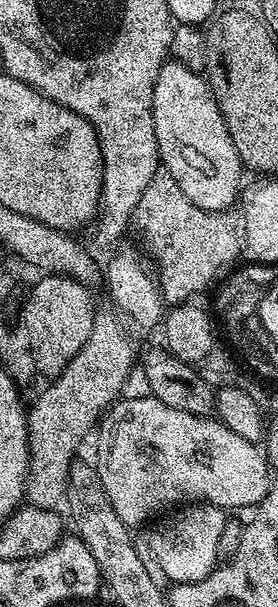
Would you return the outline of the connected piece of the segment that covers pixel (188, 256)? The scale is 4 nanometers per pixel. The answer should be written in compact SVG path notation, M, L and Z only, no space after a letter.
M158 171L150 187L142 191L131 224L156 260L160 296L172 307L191 302L195 293L202 292L212 280L215 282L225 270L235 266L236 256L241 256L244 247L244 218L239 212L215 213L194 207L174 175L163 171Z

